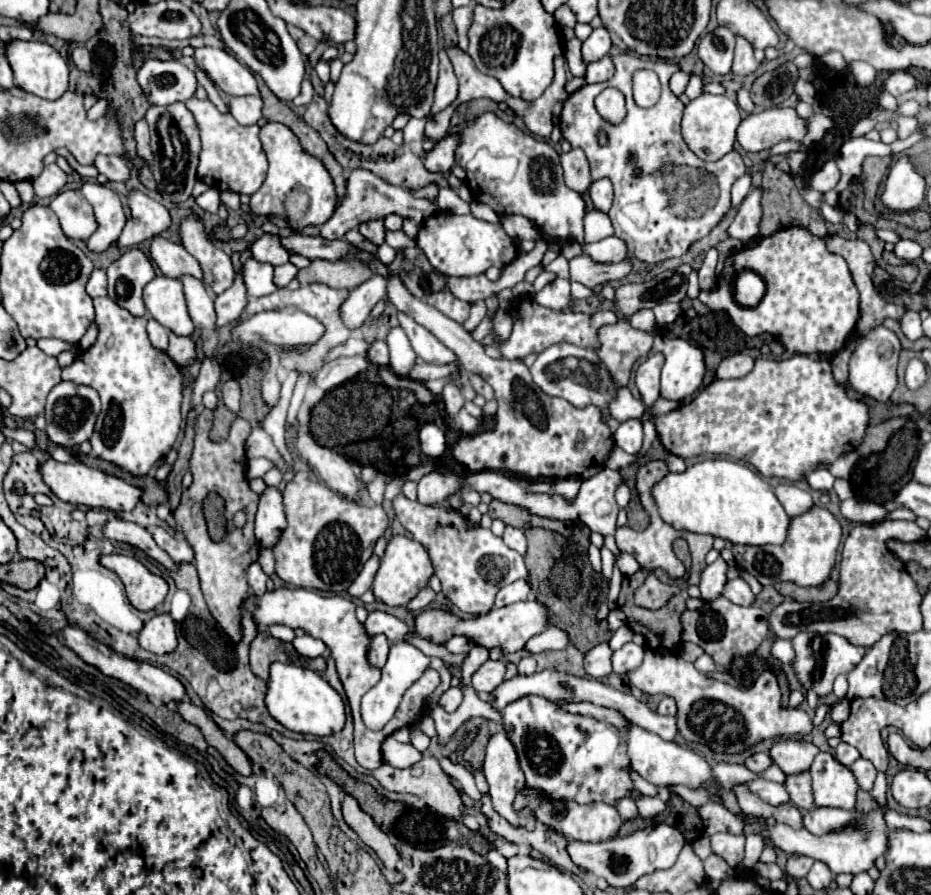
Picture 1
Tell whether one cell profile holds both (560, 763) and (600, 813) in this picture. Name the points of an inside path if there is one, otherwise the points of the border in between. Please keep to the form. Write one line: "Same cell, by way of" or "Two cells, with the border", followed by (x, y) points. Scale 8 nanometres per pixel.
Two cells, with the border (524, 786), (541, 790), (541, 793), (546, 793), (549, 797), (557, 798), (558, 800), (575, 800), (578, 804), (605, 802), (606, 804), (615, 805)

